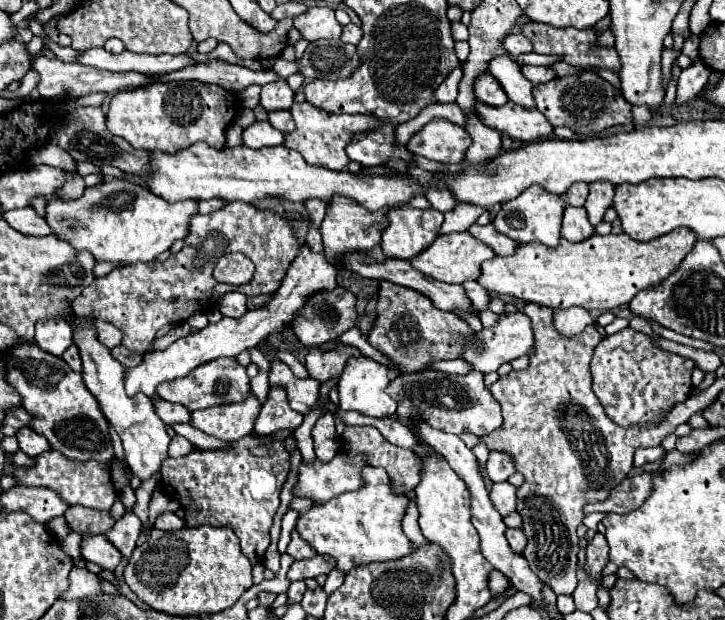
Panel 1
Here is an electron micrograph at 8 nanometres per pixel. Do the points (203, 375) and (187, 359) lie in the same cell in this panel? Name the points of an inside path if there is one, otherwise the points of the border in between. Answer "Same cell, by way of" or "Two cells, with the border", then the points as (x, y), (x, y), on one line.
Two cells, with the border (157, 395), (157, 387), (161, 383), (172, 381), (176, 378), (183, 378), (198, 366), (207, 365), (208, 362), (216, 361), (218, 358), (235, 357)

